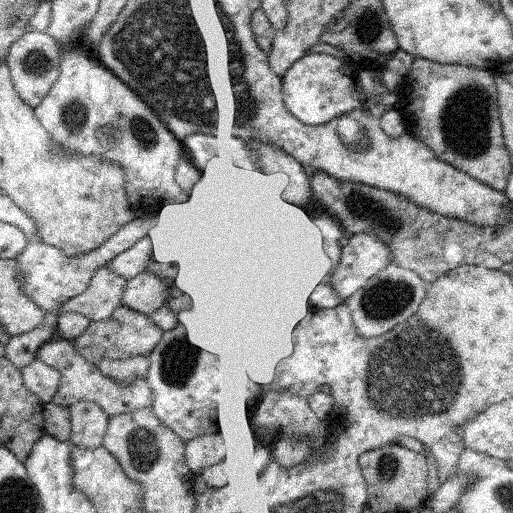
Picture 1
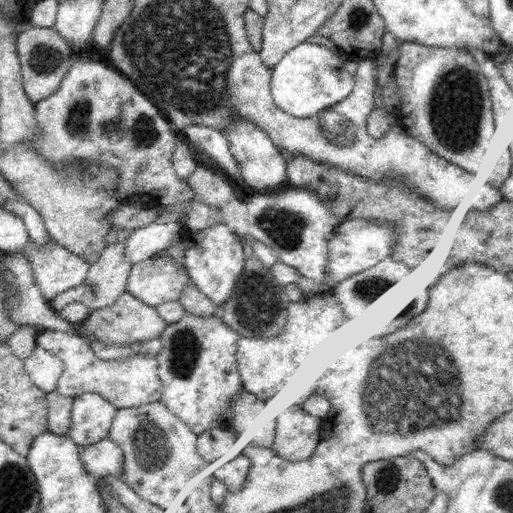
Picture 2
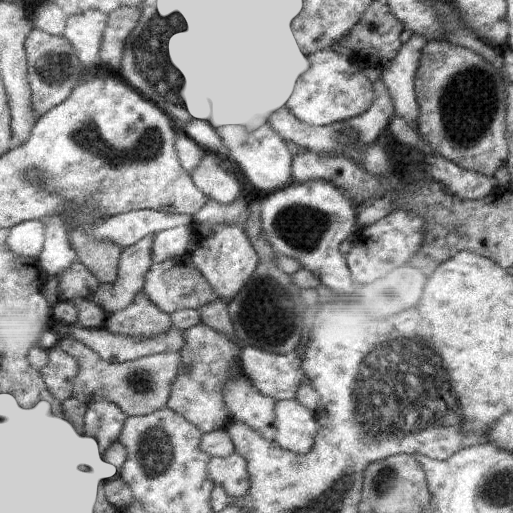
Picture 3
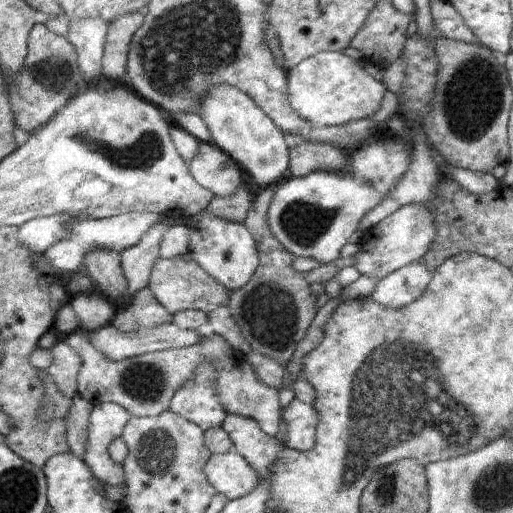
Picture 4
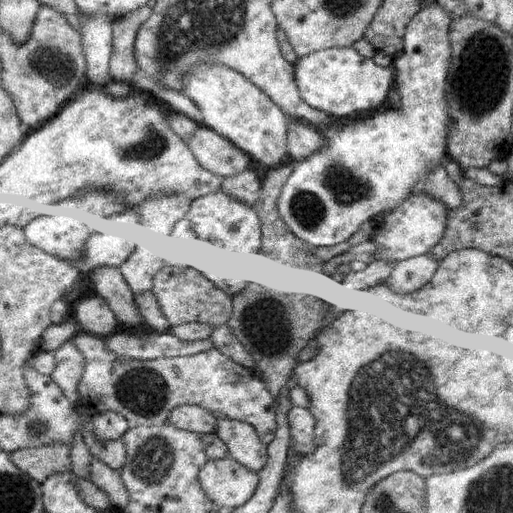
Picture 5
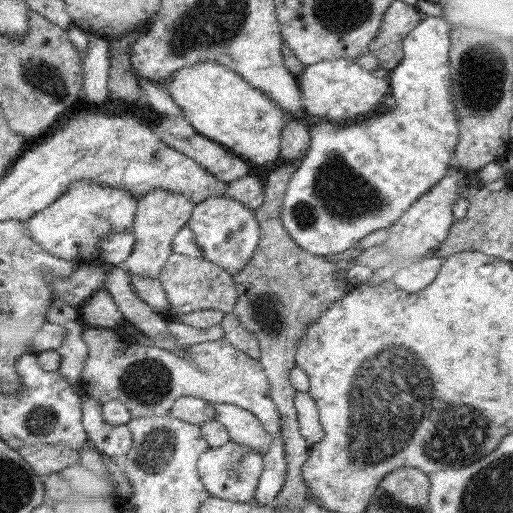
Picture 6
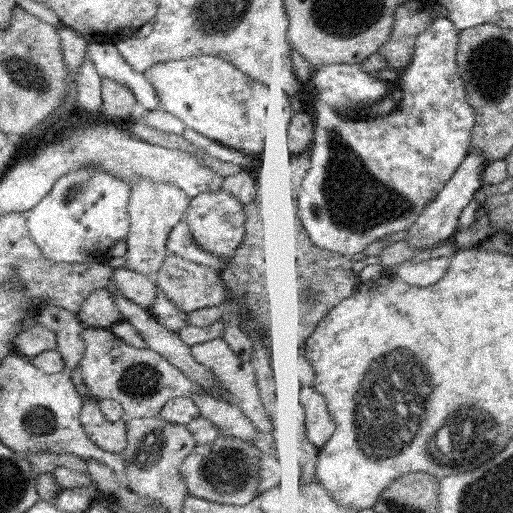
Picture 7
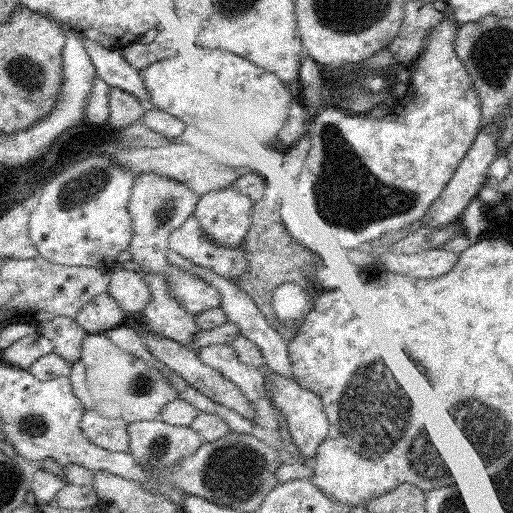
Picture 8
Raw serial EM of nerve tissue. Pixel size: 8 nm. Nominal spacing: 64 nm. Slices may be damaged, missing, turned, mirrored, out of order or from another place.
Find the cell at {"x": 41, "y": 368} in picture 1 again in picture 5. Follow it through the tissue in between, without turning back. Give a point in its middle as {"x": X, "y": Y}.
{"x": 70, "y": 367}

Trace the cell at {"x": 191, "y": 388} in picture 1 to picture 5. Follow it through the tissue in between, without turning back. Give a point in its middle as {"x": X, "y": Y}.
{"x": 196, "y": 419}

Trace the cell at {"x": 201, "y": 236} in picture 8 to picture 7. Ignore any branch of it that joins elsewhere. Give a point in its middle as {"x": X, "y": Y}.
{"x": 180, "y": 242}

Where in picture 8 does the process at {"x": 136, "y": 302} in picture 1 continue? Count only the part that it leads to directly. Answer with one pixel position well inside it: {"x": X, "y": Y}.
{"x": 198, "y": 296}

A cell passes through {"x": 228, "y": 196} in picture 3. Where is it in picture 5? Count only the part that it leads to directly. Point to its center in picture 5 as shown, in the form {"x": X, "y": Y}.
{"x": 218, "y": 155}

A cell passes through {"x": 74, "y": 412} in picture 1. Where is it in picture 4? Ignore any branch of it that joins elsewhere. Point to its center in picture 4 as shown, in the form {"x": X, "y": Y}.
{"x": 107, "y": 421}

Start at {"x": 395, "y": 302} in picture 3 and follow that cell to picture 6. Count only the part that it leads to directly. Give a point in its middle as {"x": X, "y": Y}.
{"x": 412, "y": 279}

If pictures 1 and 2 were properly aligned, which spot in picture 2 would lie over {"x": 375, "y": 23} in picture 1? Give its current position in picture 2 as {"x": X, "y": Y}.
{"x": 360, "y": 14}

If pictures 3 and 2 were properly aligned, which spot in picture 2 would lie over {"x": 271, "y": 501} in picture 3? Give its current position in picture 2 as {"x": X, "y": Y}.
{"x": 273, "y": 503}

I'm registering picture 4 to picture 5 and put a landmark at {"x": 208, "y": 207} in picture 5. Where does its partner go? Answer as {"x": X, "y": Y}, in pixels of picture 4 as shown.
{"x": 205, "y": 217}

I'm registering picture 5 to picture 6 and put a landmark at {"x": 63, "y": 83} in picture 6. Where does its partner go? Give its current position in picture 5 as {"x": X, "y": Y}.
{"x": 66, "y": 71}

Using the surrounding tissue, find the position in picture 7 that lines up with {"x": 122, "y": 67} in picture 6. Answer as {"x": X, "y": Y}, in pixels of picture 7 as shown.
{"x": 113, "y": 67}

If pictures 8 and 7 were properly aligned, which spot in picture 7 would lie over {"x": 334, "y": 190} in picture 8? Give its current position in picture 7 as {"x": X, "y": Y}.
{"x": 339, "y": 194}

